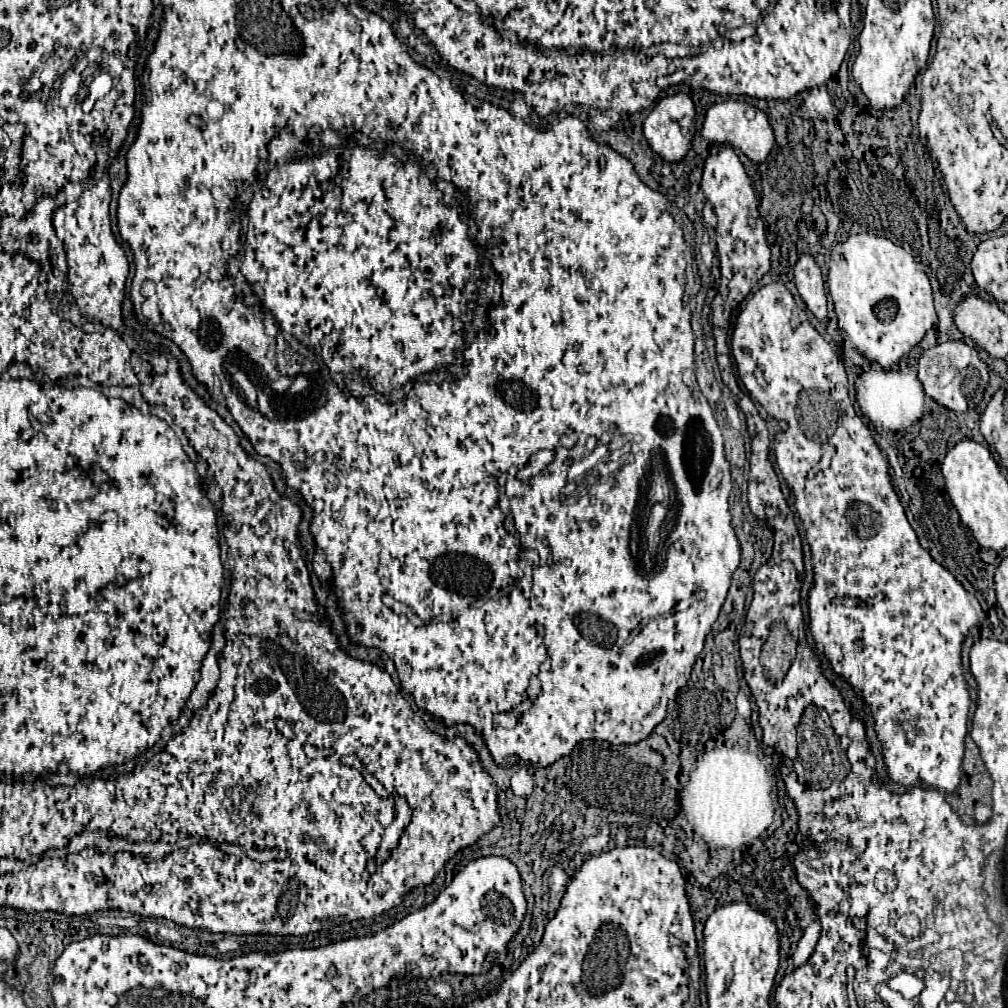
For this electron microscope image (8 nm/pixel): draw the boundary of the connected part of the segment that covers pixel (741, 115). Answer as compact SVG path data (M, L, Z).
M732 99L724 103L716 103L714 107L708 109L704 127L702 127L702 137L714 145L726 143L734 149L740 149L752 163L766 161L766 157L774 147L774 133L768 123L768 117L762 111L746 105L744 101L732 101Z

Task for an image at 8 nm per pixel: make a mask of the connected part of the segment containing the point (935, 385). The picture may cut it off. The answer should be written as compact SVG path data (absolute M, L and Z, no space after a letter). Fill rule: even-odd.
M946 341L924 351L918 361L918 379L924 385L924 391L938 405L956 413L966 413L982 401L984 389L988 385L988 369L972 345L964 341Z

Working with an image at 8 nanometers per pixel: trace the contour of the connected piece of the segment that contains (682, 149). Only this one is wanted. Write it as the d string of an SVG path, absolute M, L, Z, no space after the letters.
M678 93L660 99L644 121L644 137L650 149L664 161L682 161L692 145L692 137L684 137L678 125L686 115L694 117L694 103L688 95Z

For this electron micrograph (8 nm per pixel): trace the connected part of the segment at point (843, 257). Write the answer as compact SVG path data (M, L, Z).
M862 233L848 237L848 241L844 243L838 243L830 253L828 293L834 301L838 327L848 333L850 341L866 359L878 363L882 369L896 369L900 357L916 347L926 331L932 329L936 323L932 287L926 273L920 271L918 261L910 253L906 253L902 247L894 245L886 237Z

